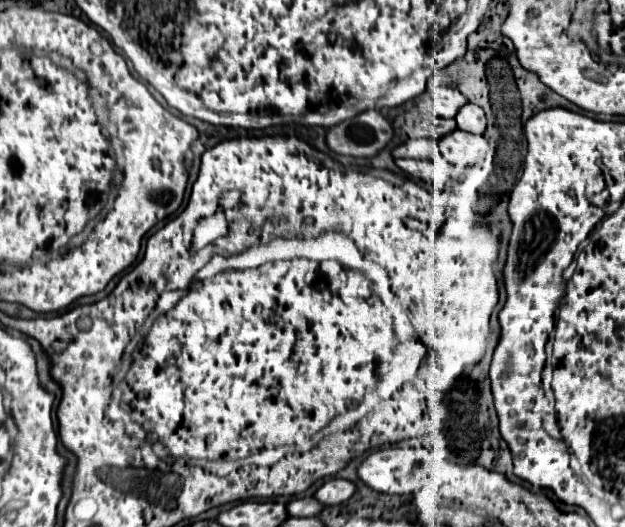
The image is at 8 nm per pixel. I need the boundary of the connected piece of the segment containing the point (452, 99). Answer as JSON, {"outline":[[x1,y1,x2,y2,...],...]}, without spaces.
{"outline":[[440,86,430,102,428,102,428,108,432,110,432,114,440,116,440,118,454,118,456,112,466,104,468,100,456,90,456,88,448,88,448,86]]}

